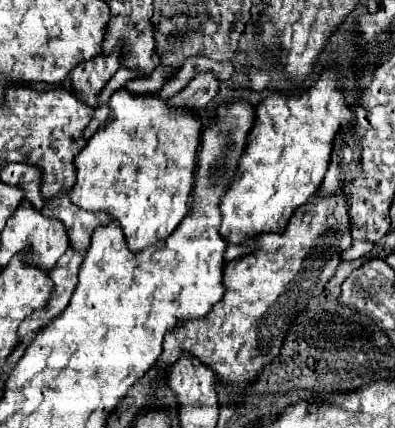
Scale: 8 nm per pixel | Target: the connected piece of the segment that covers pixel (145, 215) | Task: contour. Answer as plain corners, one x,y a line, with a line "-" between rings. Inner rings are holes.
124,88
116,90
108,104
110,118
106,126
96,130
86,148
74,160
76,184
72,186
70,200
88,212
108,212
110,218
120,224
128,248
138,254
140,250
168,238
188,214
188,196
194,182
196,150
200,144
200,118
188,110
170,110
168,102
154,94
134,96

